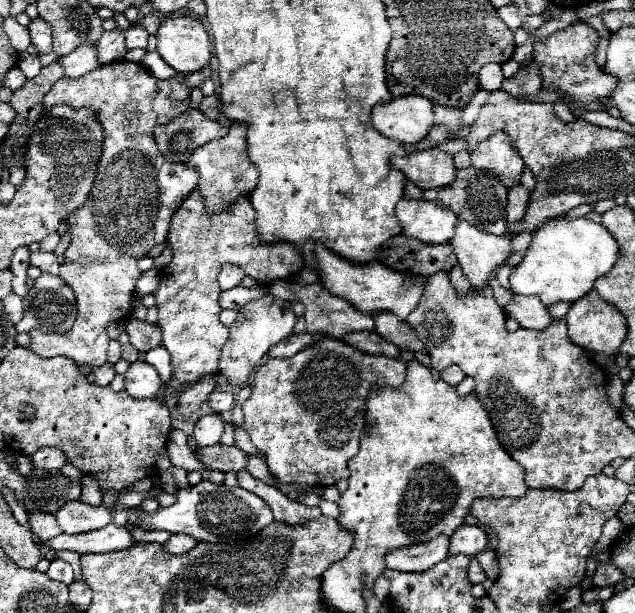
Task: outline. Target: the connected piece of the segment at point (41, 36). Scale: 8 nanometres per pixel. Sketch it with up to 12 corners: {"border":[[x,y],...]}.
{"border":[[41,18],[29,24],[39,54],[51,52],[51,28]]}

